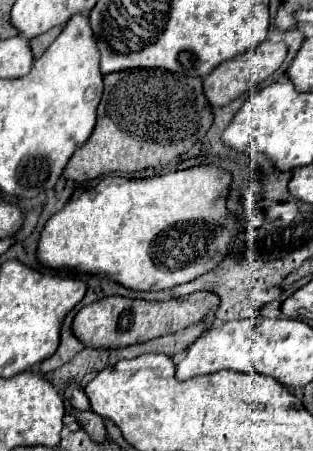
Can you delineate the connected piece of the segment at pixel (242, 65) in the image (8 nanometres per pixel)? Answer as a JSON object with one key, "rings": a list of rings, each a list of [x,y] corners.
{"rings":[[[264,40],[258,48],[246,52],[246,54],[240,54],[234,60],[226,60],[218,68],[214,68],[210,72],[210,76],[206,76],[206,80],[204,80],[206,100],[210,102],[210,106],[226,106],[226,104],[230,104],[232,100],[246,94],[252,86],[256,86],[256,84],[264,82],[268,76],[272,76],[280,68],[284,58],[286,58],[286,46],[282,42]]]}

